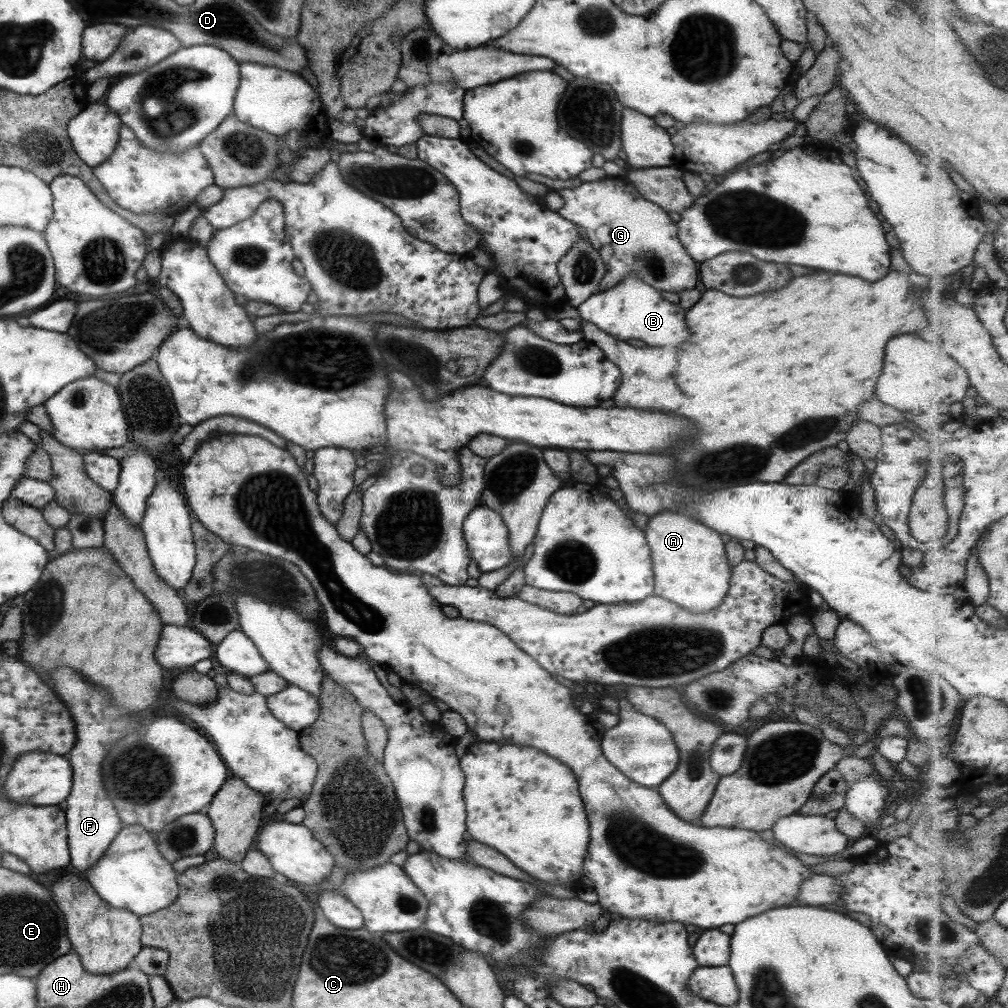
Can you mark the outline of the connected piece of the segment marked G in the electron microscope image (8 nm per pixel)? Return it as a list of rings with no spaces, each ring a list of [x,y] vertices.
[[[606,176],[597,181],[584,181],[580,186],[556,189],[555,191],[564,199],[564,204],[555,211],[562,218],[570,220],[571,223],[582,228],[586,240],[593,244],[604,261],[606,274],[599,284],[602,291],[614,288],[631,274],[635,274],[638,280],[643,280],[661,292],[679,293],[693,289],[698,284],[699,265],[682,246],[678,238],[679,226],[677,223],[670,219],[663,208],[646,200],[625,177]]]

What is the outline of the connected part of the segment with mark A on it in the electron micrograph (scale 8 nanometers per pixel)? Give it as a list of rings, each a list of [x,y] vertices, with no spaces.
[[[664,512],[650,520],[645,537],[653,560],[653,595],[693,613],[710,612],[722,604],[728,592],[732,568],[725,555],[726,542],[720,534],[682,512]]]

